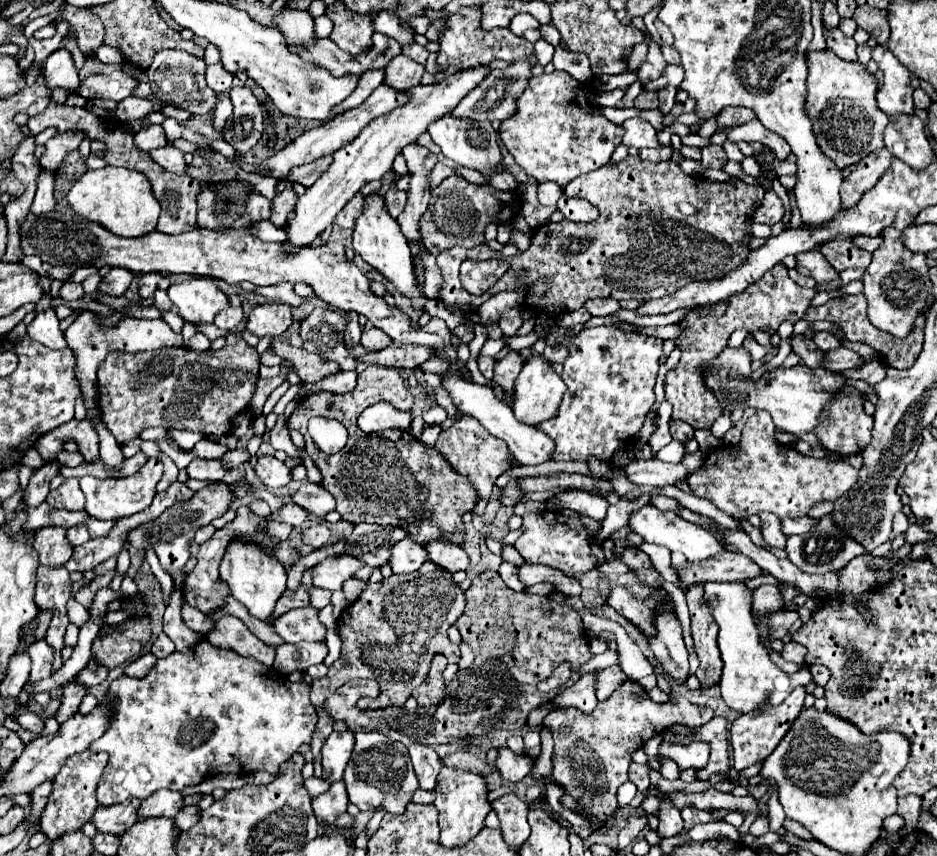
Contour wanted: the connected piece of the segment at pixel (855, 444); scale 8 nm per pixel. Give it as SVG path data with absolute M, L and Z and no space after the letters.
M844 387L844 391L840 391L840 395L836 395L832 403L828 403L828 415L824 415L824 423L816 427L816 437L820 439L824 449L828 449L830 453L836 453L842 457L856 455L856 453L862 453L864 447L870 443L872 425L874 421L864 411L860 391L856 387Z

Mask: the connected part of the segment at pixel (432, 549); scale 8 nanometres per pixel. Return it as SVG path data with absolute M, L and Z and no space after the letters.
M432 541L426 545L428 551L428 561L436 563L438 567L456 573L456 571L466 571L470 565L470 557L460 545L452 545L446 541Z

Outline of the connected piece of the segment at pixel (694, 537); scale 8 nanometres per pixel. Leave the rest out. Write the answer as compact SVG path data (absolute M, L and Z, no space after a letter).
M644 505L642 509L634 511L630 515L630 519L628 519L628 527L634 533L642 535L646 543L664 545L670 551L682 551L686 555L686 559L692 561L692 563L700 563L700 561L704 561L704 559L708 559L708 557L724 551L724 547L718 543L718 539L710 531L704 531L704 527L694 525L694 523L682 519L682 517L678 517L672 511L660 511L654 505Z

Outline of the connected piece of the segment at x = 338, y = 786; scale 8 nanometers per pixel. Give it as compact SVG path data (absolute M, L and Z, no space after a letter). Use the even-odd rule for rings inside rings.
M344 781L332 783L332 787L326 793L312 799L312 811L314 811L320 827L332 825L336 821L336 817L346 811L346 805L348 805L348 795L346 795Z

